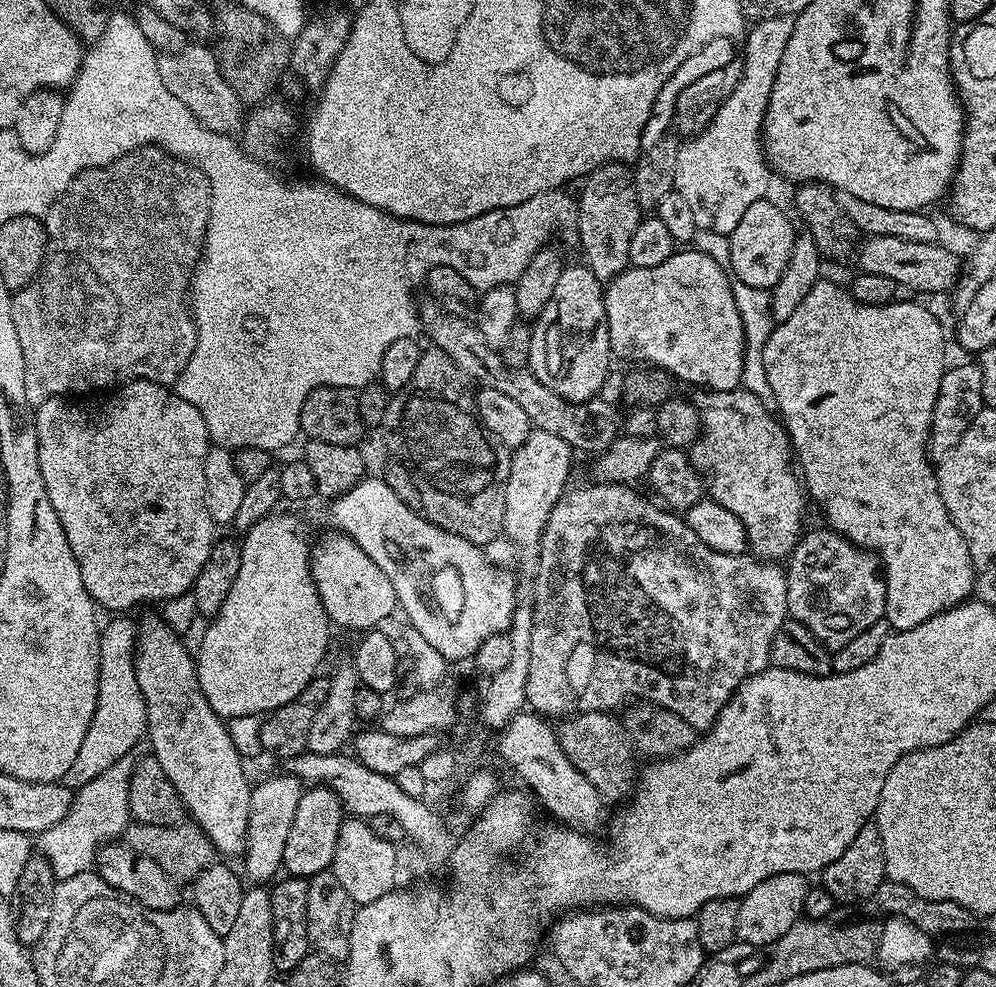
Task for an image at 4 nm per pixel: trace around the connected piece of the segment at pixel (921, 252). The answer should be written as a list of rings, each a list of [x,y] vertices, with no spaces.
[[[870,236],[859,241],[858,247],[854,252],[854,264],[857,264],[857,269],[866,274],[882,274],[882,278],[890,278],[901,289],[909,288],[912,292],[944,292],[944,294],[951,293],[956,286],[956,281],[960,279],[962,273],[961,257],[956,257],[954,253],[948,248],[943,248],[943,243],[937,242],[935,244],[927,244],[926,242],[910,242],[906,238],[890,238],[889,236]]]

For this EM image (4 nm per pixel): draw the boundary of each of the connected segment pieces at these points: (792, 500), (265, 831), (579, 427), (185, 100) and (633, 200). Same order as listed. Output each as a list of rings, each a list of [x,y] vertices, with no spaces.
[[[742,386],[729,392],[704,390],[699,395],[700,397],[695,397],[694,403],[700,412],[702,431],[690,445],[690,459],[696,471],[706,481],[707,495],[714,502],[726,506],[726,510],[730,510],[730,514],[734,514],[738,522],[742,522],[744,534],[748,538],[747,551],[756,559],[780,562],[791,557],[802,535],[800,526],[804,522],[806,498],[801,481],[794,471],[794,456],[790,451],[790,441],[783,423],[777,419],[769,405],[763,404]]]
[[[283,774],[272,776],[258,783],[252,789],[250,798],[250,818],[248,819],[248,839],[244,842],[242,861],[252,882],[271,881],[281,871],[284,859],[282,850],[286,850],[286,837],[290,834],[290,825],[294,823],[294,810],[298,810],[298,798],[302,791],[302,781],[297,776]]]
[[[434,302],[427,303],[421,308],[419,305],[418,320],[423,331],[424,328],[428,331],[428,336],[432,339],[429,341],[446,354],[450,354],[450,358],[454,358],[458,367],[480,388],[502,390],[502,394],[514,398],[514,402],[518,402],[518,406],[526,410],[528,423],[535,431],[558,434],[558,438],[562,438],[562,442],[566,442],[577,453],[605,452],[618,439],[618,433],[622,428],[622,416],[621,413],[616,413],[617,405],[610,405],[599,398],[593,398],[583,404],[571,404],[566,398],[554,394],[548,386],[542,386],[542,382],[538,382],[538,378],[534,378],[531,371],[508,368],[499,351],[491,348],[486,338],[482,338],[471,319],[443,312]]]
[[[192,42],[178,54],[161,55],[158,74],[162,82],[166,82],[166,90],[170,90],[170,94],[174,94],[174,98],[178,98],[202,126],[215,132],[235,133],[235,128],[237,131],[245,119],[246,105],[222,74],[217,53],[200,44],[203,43]]]
[[[613,162],[595,168],[583,181],[584,189],[578,195],[578,211],[574,228],[580,231],[580,248],[584,251],[583,263],[601,282],[611,282],[629,267],[630,237],[638,230],[642,209],[638,194],[632,185],[627,163]]]

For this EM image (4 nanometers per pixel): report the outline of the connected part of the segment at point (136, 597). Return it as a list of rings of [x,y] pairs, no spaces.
[[[129,380],[127,384],[119,385],[109,396],[112,397],[101,404],[96,400],[79,404],[76,401],[79,399],[55,396],[38,405],[34,415],[42,482],[46,486],[50,506],[54,506],[54,514],[58,514],[58,522],[62,530],[66,530],[66,542],[70,542],[70,550],[74,550],[82,582],[101,609],[109,608],[109,613],[124,614],[128,612],[127,608],[135,604],[148,604],[151,600],[165,602],[185,595],[198,578],[198,570],[202,570],[200,524],[192,524],[192,412],[195,406],[176,395],[171,387],[156,384],[152,380]]]

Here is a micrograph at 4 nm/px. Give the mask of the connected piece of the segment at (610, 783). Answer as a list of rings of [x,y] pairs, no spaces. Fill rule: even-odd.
[[[577,712],[563,721],[558,728],[558,739],[566,758],[581,772],[586,774],[590,786],[606,802],[627,801],[638,776],[638,753],[624,732],[623,725],[615,715],[606,712]]]

